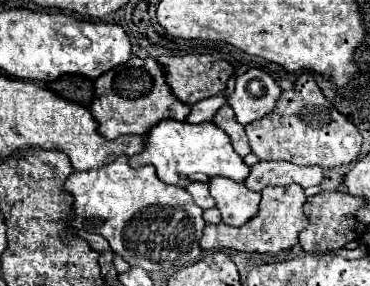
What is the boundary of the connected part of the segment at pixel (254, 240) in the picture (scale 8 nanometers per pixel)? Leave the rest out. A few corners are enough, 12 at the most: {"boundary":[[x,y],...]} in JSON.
{"boundary":[[266,187],[244,225],[206,225],[202,251],[280,253],[306,229],[304,189]]}

